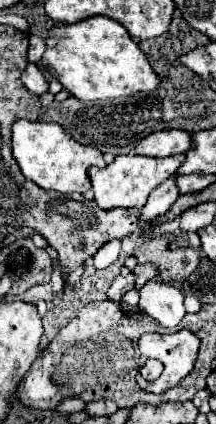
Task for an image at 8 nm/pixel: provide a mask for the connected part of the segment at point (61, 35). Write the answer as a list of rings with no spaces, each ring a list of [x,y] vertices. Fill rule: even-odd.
[[[105,16],[87,18],[69,26],[57,24],[47,38],[43,64],[51,68],[63,88],[81,102],[113,100],[137,92],[153,92],[161,82],[161,76],[155,74],[147,56],[139,44],[131,40],[129,32],[119,22]]]

